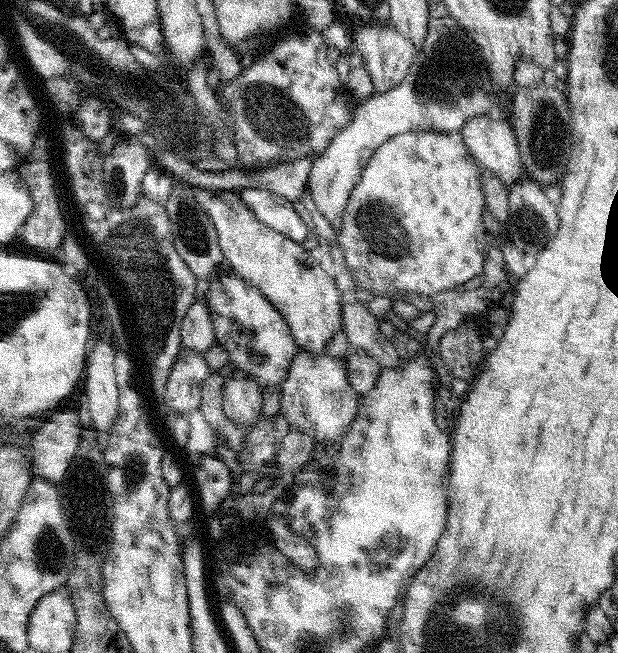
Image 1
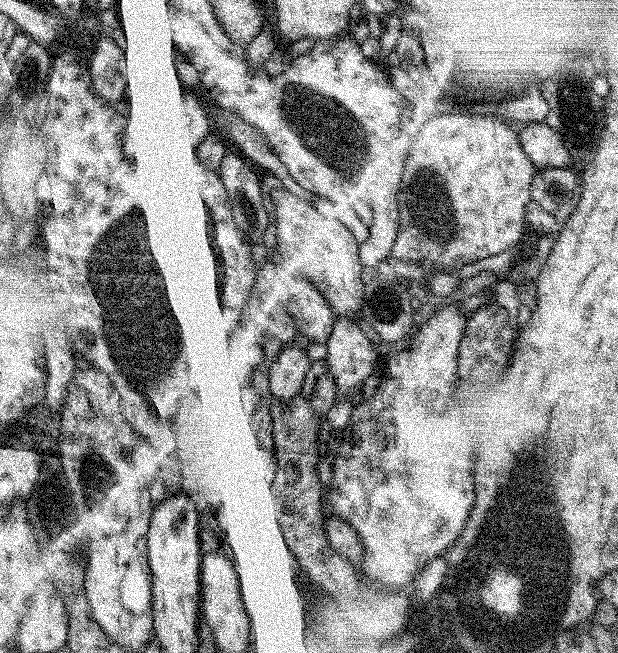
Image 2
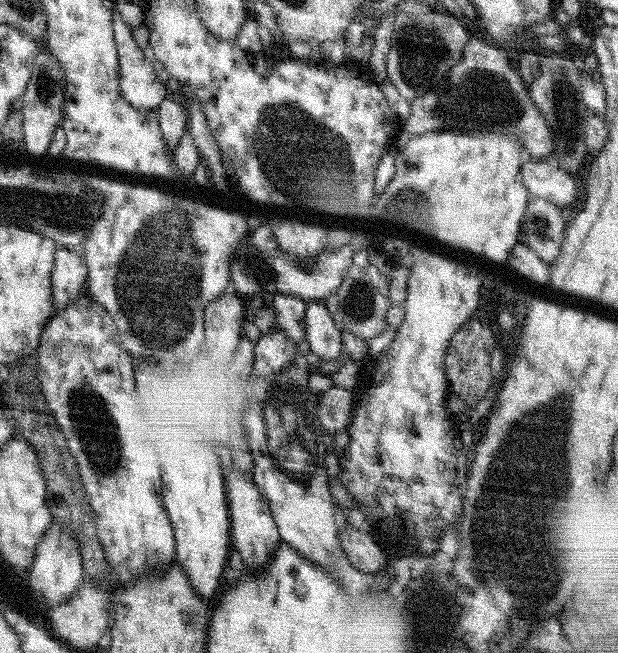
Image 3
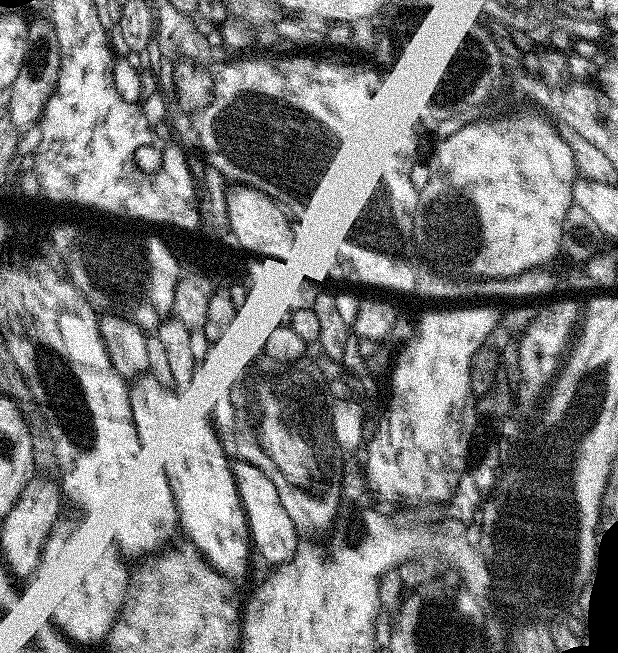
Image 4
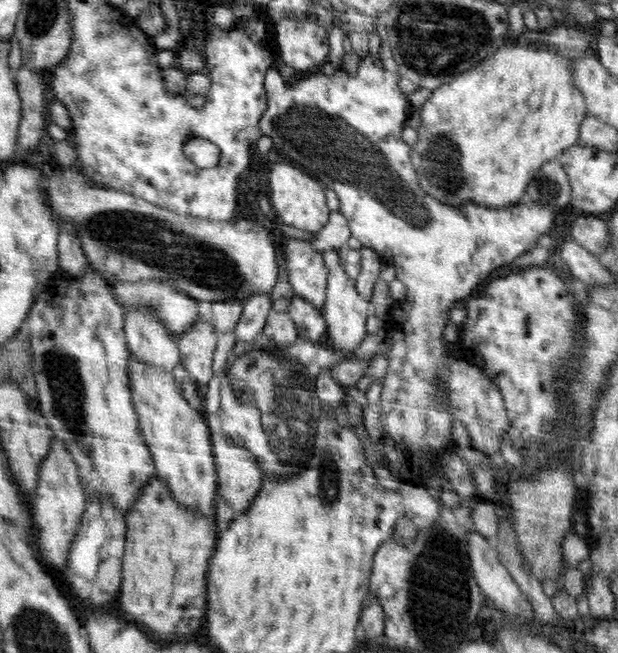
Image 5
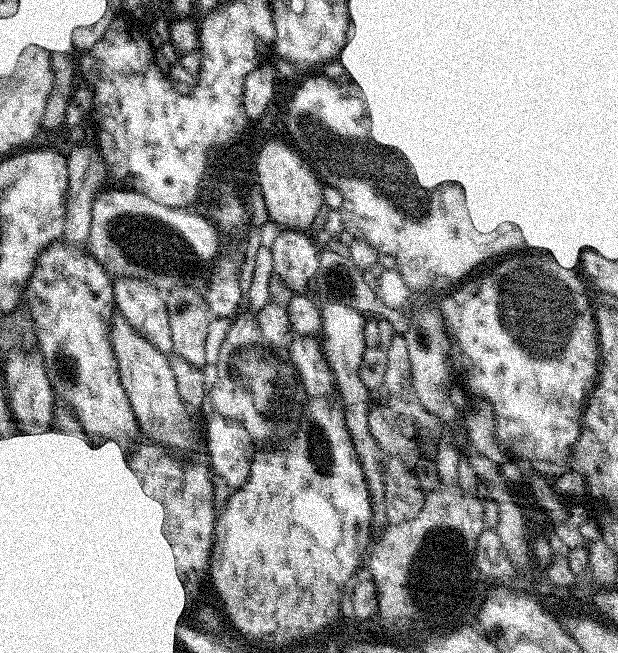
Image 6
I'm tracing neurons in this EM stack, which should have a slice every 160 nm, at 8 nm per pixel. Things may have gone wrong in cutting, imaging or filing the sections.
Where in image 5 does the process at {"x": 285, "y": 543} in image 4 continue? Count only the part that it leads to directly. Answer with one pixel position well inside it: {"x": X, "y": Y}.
{"x": 241, "y": 477}

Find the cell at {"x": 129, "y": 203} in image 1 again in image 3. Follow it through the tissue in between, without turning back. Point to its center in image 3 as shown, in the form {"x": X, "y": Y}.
{"x": 174, "y": 122}

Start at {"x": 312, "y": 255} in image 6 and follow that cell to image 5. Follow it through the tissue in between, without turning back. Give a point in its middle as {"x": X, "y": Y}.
{"x": 308, "y": 274}

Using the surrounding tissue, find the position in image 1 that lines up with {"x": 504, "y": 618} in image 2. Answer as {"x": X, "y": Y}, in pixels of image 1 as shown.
{"x": 475, "y": 640}

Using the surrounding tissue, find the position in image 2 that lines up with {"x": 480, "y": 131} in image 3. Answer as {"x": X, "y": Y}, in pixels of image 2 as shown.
{"x": 497, "y": 103}

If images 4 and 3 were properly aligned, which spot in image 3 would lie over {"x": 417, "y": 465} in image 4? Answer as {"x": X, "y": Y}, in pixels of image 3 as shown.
{"x": 401, "y": 446}

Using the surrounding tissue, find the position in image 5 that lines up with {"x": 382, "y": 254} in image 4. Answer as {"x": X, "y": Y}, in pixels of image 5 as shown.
{"x": 375, "y": 202}

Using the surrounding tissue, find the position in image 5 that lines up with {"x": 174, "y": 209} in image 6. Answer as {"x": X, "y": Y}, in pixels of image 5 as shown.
{"x": 182, "y": 207}

